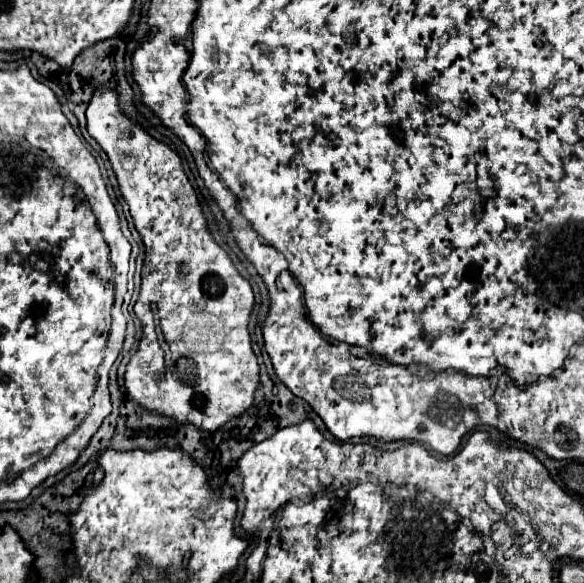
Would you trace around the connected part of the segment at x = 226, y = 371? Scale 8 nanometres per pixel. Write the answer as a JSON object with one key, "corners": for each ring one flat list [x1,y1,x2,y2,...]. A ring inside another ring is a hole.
{"corners":[[95,88,87,108,87,130,107,152,135,228,145,244,141,294,133,308,143,324,143,338,137,354,127,366,125,388,133,402,149,412,157,412,179,424,189,422,199,430,215,432,231,418,241,416,243,410,249,410,255,392,259,390,259,364,249,336,249,316,255,306,253,288,237,272,229,254,211,236,207,218,183,170,179,154,165,142,147,134,139,122,123,114,115,88]]}

